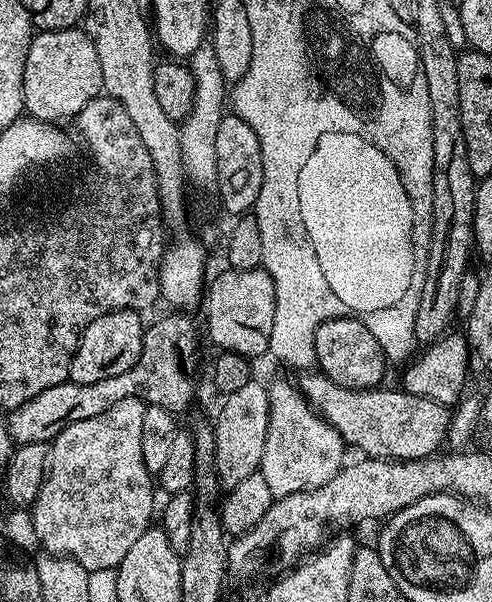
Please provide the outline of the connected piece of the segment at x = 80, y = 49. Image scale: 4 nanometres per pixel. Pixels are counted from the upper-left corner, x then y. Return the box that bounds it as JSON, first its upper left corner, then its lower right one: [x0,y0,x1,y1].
[23,27,103,122]

